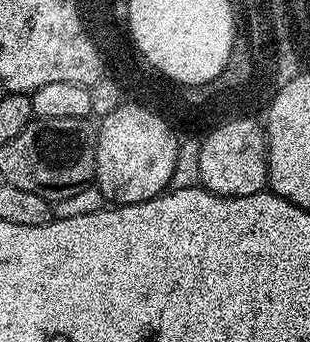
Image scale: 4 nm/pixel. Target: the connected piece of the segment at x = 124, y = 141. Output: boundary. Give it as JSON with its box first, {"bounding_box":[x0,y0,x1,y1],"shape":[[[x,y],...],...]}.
{"bounding_box":[95,104,179,206],"shape":[[[122,104],[119,108],[115,108],[115,112],[104,115],[104,117],[100,119],[101,127],[96,127],[95,130],[95,137],[97,139],[97,177],[95,179],[95,185],[101,189],[105,199],[118,206],[130,206],[136,202],[146,202],[152,198],[158,198],[160,194],[166,193],[169,181],[171,180],[171,172],[175,172],[175,160],[177,159],[177,147],[179,145],[178,135],[173,135],[173,132],[175,132],[174,127],[170,125],[160,113],[157,115],[156,112],[153,111],[156,109],[144,104],[132,105],[133,106]]]}

